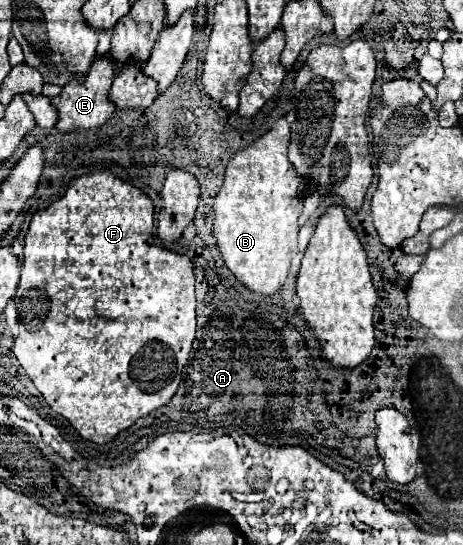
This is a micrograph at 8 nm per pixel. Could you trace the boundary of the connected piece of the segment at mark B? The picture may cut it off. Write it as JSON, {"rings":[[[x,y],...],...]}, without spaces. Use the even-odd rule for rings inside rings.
{"rings":[[[282,115],[272,129],[230,157],[224,183],[214,197],[214,237],[220,255],[242,285],[262,295],[272,295],[286,283],[290,261],[298,251],[298,217],[306,185],[290,165],[288,147],[290,125]]]}

